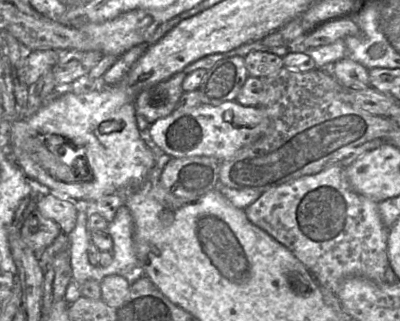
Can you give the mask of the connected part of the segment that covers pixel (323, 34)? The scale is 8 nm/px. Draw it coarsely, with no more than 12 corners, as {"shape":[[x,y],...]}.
{"shape":[[348,18],[320,22],[305,34],[307,48],[360,36]]}

